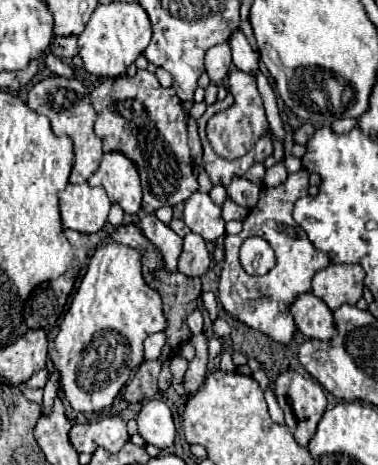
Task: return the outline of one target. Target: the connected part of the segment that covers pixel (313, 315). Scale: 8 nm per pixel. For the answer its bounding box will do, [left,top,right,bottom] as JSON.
[291,294,337,340]

